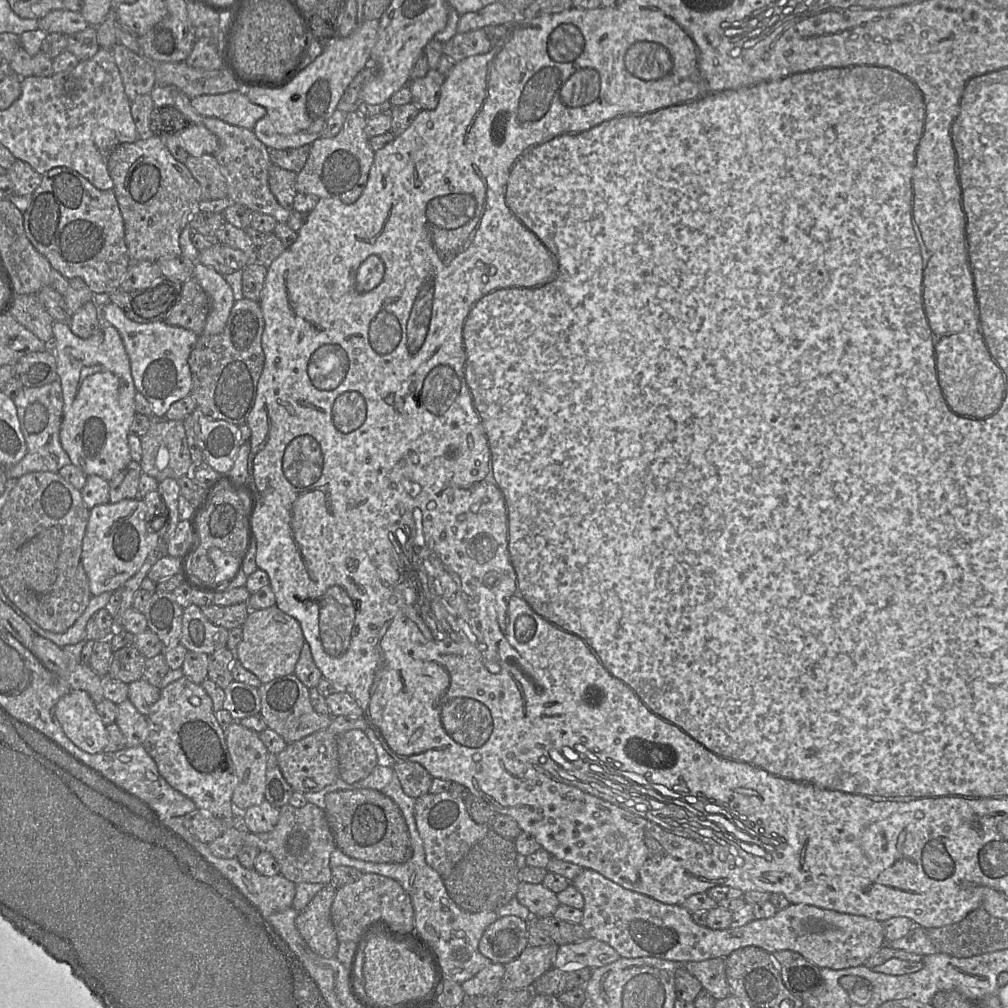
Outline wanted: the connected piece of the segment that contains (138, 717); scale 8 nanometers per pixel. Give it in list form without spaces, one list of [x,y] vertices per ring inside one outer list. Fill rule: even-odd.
[[[129,699],[117,705],[115,723],[126,739],[126,747],[141,745],[146,738],[147,719]]]

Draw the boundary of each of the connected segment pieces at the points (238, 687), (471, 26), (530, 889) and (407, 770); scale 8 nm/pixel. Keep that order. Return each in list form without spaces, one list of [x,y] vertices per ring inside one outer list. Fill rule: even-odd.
[[[232,681],[225,689],[223,709],[227,710],[234,721],[240,721],[260,713],[258,688]]]
[[[499,1],[476,11],[460,15],[457,33],[483,29],[489,25],[509,25],[516,21],[521,13],[514,13],[503,6]]]
[[[521,882],[516,898],[521,905],[528,908],[535,919],[553,916],[560,906],[557,894],[546,888],[542,883]]]
[[[417,762],[395,763],[392,767],[404,793],[419,798],[429,793],[433,777]]]

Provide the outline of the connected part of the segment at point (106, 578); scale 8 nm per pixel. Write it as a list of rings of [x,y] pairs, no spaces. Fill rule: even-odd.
[[[142,497],[100,504],[90,509],[82,543],[82,564],[92,596],[118,590],[139,570],[158,544],[158,534],[152,528],[154,521]]]

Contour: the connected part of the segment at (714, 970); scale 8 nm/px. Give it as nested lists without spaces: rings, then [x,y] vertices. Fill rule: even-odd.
[[[724,958],[688,962],[683,966],[699,980],[703,989],[709,992],[716,1000],[724,999],[731,995],[731,990],[726,980]]]

